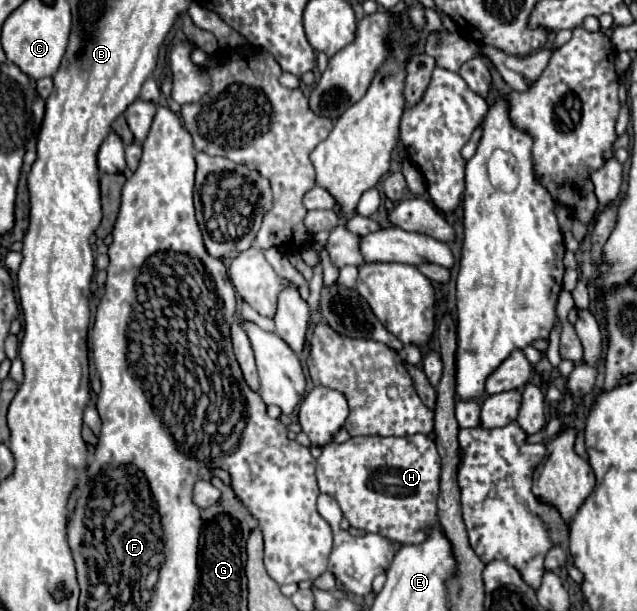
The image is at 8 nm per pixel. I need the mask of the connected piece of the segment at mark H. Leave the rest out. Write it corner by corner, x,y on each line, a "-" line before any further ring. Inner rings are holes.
423,434
405,438
383,436
357,436
343,444
327,444
317,458
319,490
329,494
341,506
343,516
353,528
381,534
399,544
421,544
427,540
431,528
437,524
437,496
439,496
441,456
433,440

